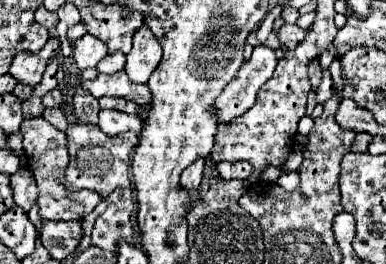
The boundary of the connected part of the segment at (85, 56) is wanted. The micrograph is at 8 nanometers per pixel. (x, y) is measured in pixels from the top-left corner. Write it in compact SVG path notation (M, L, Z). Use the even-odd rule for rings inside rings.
M85 34L73 42L73 58L79 70L95 68L99 60L103 60L105 56L107 56L107 46L91 34Z

